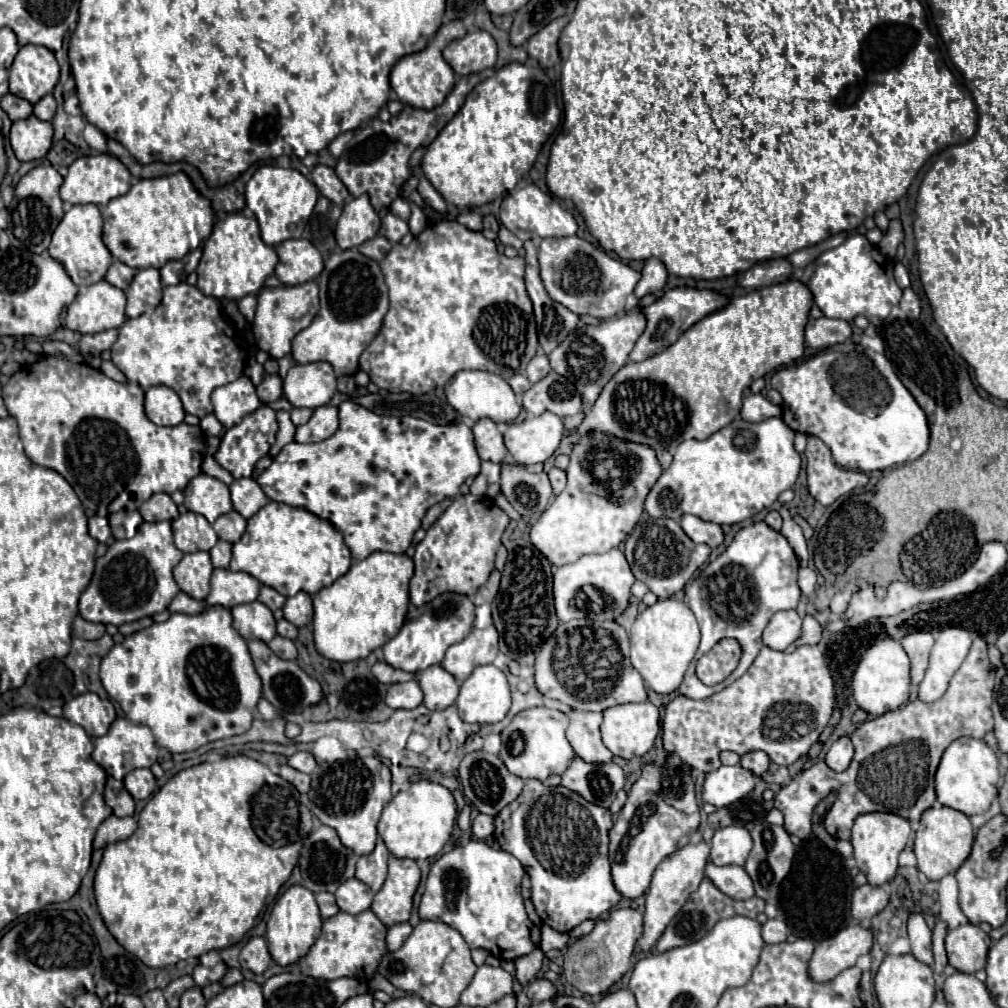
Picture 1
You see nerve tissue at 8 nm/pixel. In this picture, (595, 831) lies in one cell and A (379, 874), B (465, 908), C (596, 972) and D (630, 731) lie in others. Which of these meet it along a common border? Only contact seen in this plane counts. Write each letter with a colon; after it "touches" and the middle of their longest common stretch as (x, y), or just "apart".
A: apart
B: touches (515, 857)
C: touches (607, 912)
D: apart

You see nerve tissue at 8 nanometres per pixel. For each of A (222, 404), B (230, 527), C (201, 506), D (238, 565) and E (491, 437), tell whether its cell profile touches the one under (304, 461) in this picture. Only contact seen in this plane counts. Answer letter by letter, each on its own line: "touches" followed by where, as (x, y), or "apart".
A: apart
B: apart
C: apart
D: touches (321, 519)
E: touches (474, 443)

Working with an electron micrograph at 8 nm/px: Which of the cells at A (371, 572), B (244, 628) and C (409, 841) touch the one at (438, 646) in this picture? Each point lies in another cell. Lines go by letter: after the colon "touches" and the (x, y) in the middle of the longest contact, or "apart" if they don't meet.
A: touches (399, 629)
B: apart
C: apart

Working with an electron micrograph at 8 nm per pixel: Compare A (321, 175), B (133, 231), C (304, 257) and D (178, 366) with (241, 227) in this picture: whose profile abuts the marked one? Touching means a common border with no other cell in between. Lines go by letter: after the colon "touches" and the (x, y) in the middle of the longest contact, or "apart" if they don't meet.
A: apart
B: touches (207, 236)
C: touches (278, 259)
D: touches (205, 294)

